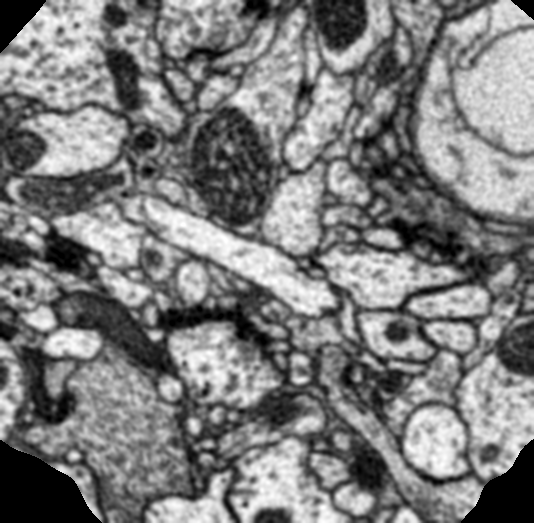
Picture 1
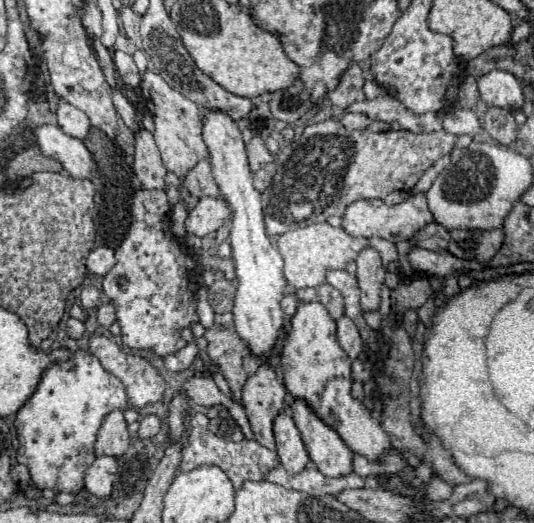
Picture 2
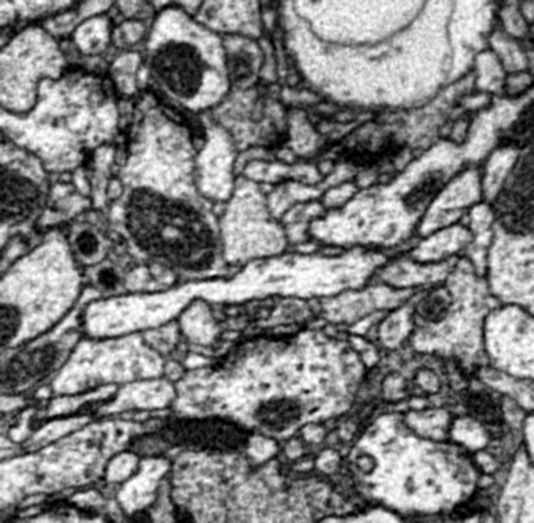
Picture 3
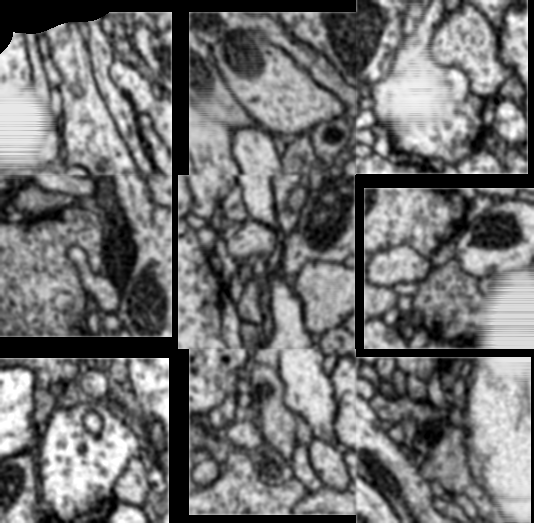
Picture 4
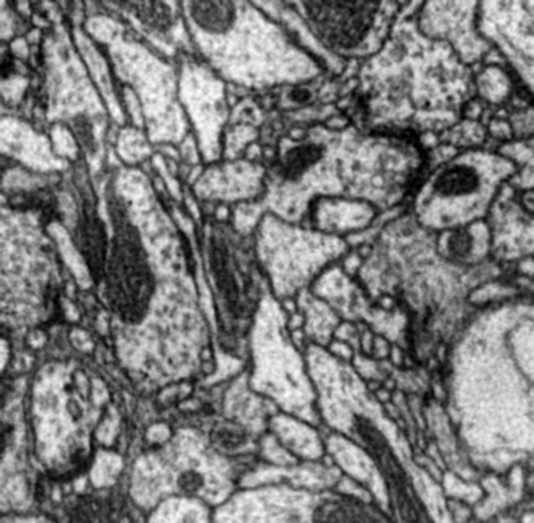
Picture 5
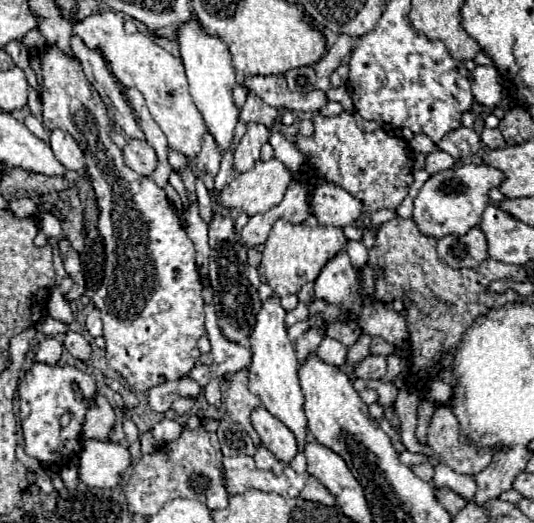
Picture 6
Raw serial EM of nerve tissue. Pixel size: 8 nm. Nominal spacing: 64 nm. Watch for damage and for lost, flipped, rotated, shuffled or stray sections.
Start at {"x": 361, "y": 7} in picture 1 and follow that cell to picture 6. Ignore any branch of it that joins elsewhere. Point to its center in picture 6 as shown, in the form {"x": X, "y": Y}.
{"x": 452, "y": 202}

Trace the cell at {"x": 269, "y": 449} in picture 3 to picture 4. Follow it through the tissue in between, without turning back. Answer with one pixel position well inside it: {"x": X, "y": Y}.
{"x": 106, "y": 293}

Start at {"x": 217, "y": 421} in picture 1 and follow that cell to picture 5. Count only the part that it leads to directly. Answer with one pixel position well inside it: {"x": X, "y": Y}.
{"x": 102, "y": 320}

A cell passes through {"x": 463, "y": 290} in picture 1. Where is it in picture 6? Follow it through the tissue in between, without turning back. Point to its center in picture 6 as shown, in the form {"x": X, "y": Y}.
{"x": 328, "y": 467}

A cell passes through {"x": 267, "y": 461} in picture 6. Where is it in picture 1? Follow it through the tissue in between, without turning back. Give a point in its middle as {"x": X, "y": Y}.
{"x": 389, "y": 335}

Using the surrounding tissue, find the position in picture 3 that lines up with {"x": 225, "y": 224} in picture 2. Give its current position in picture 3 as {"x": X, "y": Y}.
{"x": 212, "y": 315}

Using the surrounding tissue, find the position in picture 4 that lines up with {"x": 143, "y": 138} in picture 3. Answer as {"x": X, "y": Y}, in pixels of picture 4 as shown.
{"x": 430, "y": 193}

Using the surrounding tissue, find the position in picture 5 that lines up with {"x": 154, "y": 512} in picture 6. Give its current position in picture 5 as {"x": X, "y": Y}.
{"x": 147, "y": 512}

